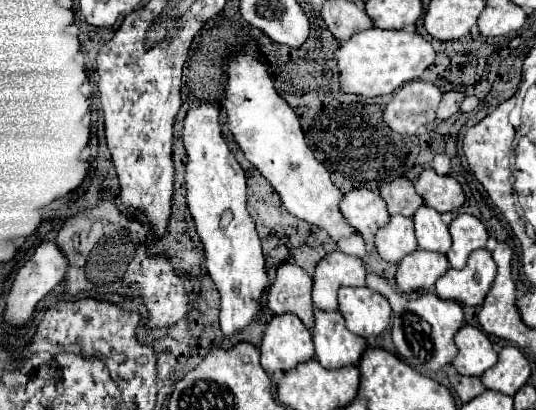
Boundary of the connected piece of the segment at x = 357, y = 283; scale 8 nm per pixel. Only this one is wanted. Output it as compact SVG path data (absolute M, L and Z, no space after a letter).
M331 251L317 263L313 277L313 303L321 311L339 311L337 293L341 287L365 287L365 263L359 257Z

